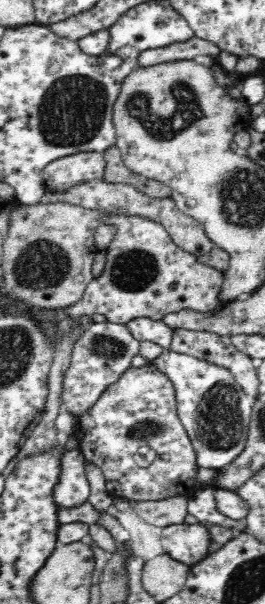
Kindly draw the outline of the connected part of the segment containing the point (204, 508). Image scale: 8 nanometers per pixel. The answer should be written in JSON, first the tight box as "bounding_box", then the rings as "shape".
{"bounding_box":[187,484,247,533],"shape":[[[209,484],[200,490],[197,490],[187,501],[187,512],[199,520],[199,524],[221,525],[228,529],[235,529],[237,533],[247,533],[245,525],[239,523],[239,520],[230,519],[217,511],[214,500],[214,486]]]}

